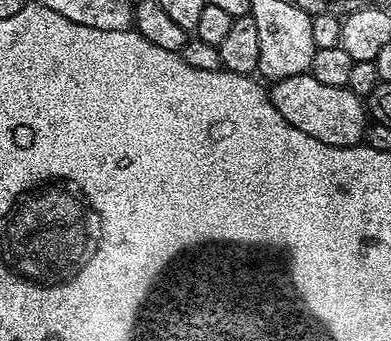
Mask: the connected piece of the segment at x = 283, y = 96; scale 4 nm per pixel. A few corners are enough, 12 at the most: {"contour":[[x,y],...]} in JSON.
{"contour":[[305,74],[270,95],[294,130],[349,148],[365,139],[366,104]]}

